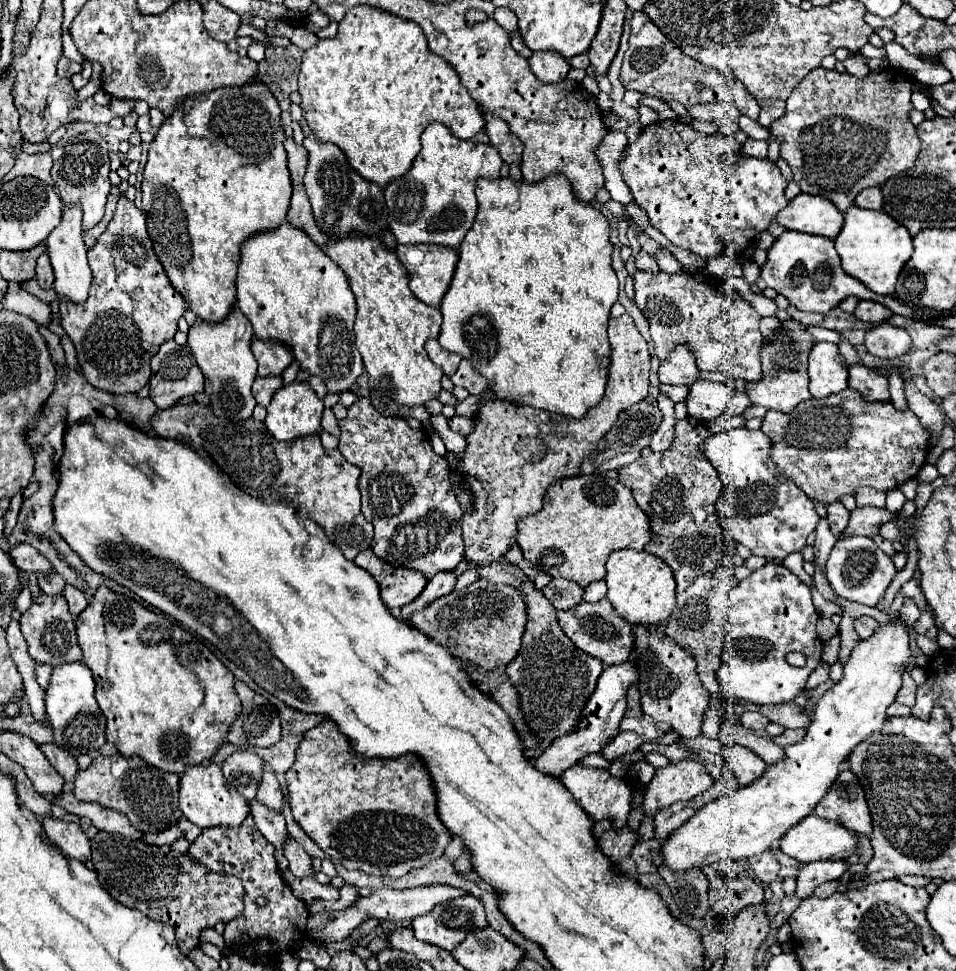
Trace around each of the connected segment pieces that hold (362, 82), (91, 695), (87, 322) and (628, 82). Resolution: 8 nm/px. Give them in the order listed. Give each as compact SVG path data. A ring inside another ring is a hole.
M373 6L351 8L339 22L335 38L319 40L313 48L303 52L299 94L303 98L303 116L313 128L313 134L321 142L337 144L349 158L349 164L363 178L379 186L385 186L409 170L421 150L419 136L431 122L445 124L457 138L473 138L485 128L485 118L477 110L477 102L461 84L455 68L441 56L429 52L423 30L411 20L391 16L391 12Z
M71 662L71 664L63 664L53 668L49 686L45 690L45 712L47 718L53 726L53 736L55 736L55 744L63 750L67 750L73 756L79 754L91 754L97 752L103 744L105 744L105 716L99 712L97 700L95 700L95 680L93 674L89 672L89 668L83 662Z
M123 194L117 202L117 210L113 220L107 224L107 230L99 236L97 244L89 250L89 266L93 266L93 282L89 290L89 298L81 304L73 304L71 300L59 300L63 322L67 336L75 344L77 360L83 368L85 378L99 390L111 394L137 394L151 376L149 360L157 354L159 344L171 340L177 332L177 320L185 312L183 296L169 282L155 250L153 242L145 228L145 212L135 208Z
M633 12L631 18L631 36L629 36L629 48L623 58L621 84L627 90L637 90L641 94L659 98L663 102L681 102L683 106L691 104L707 104L707 102L735 102L741 110L741 114L749 116L751 120L757 120L759 116L759 104L749 96L745 86L739 80L731 80L721 76L717 70L699 64L697 60L683 54L655 24L649 20L645 12Z

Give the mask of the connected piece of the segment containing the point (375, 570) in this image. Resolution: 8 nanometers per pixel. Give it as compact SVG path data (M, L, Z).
M369 548L365 552L359 552L353 560L357 566L365 568L379 584L381 588L381 600L389 610L397 610L409 602L413 602L429 582L421 572L409 570L409 568L393 568L391 564L383 562L375 556L375 552Z

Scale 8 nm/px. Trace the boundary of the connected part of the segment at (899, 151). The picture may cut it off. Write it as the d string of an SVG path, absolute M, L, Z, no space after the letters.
M891 66L881 72L869 72L863 78L825 68L809 72L803 82L793 88L787 100L787 112L769 126L769 134L779 142L781 158L791 166L793 180L799 184L801 192L825 196L845 212L853 206L853 200L861 190L881 186L891 176L913 168L921 150L915 126L909 122L909 112L913 110L911 94L915 88L923 90L927 98L933 100L923 84L913 80L907 72Z

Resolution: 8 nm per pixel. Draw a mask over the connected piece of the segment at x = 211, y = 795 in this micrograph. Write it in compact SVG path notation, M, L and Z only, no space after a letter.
M203 762L197 766L189 766L183 776L179 778L179 810L185 814L187 820L197 824L199 828L213 828L213 826L233 826L237 828L245 816L249 814L247 800L237 792L231 790L221 774L221 766L213 762Z

